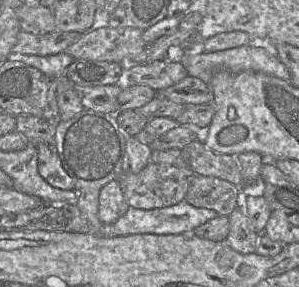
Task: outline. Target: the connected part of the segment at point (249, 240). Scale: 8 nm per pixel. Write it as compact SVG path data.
M241 206L234 209L229 219L229 234L226 239L229 246L241 254L256 252L260 234L253 228Z

